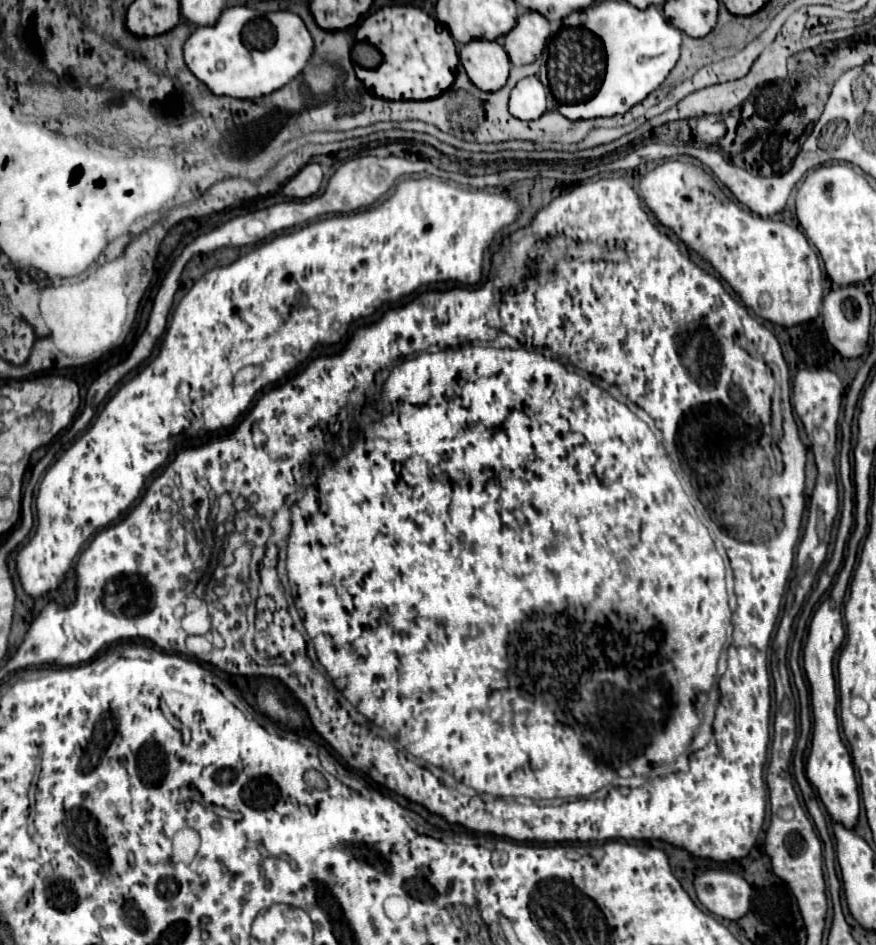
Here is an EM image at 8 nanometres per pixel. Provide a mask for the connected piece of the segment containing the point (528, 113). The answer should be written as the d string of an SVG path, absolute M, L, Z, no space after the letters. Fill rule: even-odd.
M529 76L517 82L511 90L509 112L519 120L537 120L547 110L547 90L537 76Z

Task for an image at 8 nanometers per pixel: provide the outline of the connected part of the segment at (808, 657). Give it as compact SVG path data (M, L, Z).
M849 556L845 560L845 566L841 568L841 572L833 584L829 598L823 600L823 604L813 614L807 642L803 648L803 666L805 666L805 674L809 680L809 686L811 686L811 706L813 706L813 738L811 738L811 752L809 752L809 758L805 764L805 774L811 782L811 786L817 790L817 794L819 794L823 806L827 808L827 812L831 814L833 822L845 824L845 828L857 826L859 790L857 790L851 756L839 736L839 720L835 714L837 690L835 690L835 678L833 678L833 658L845 638L845 630L843 630L843 622L841 622L841 604L843 604L851 568L853 568L851 564L853 564L853 556Z

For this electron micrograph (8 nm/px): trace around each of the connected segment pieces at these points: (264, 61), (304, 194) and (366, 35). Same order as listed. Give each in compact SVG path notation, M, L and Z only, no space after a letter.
M233 6L221 12L221 20L213 28L195 28L185 42L185 64L213 94L259 98L295 78L311 52L311 34L297 14L289 10L261 14L247 6Z
M307 164L299 170L283 188L283 194L289 198L309 198L313 196L323 182L323 170L319 164Z
M385 6L381 10L369 14L361 22L361 26L355 32L355 38L373 44L383 54L383 62L375 70L355 70L357 78L365 84L365 88L379 98L387 98L387 100L431 100L431 98L441 96L455 80L459 58L455 52L453 38L443 24L439 24L437 20L433 20L431 16L421 12L419 8Z

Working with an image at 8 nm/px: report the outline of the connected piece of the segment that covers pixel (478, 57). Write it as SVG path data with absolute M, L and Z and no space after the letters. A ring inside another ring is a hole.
M473 40L461 50L459 58L469 80L479 90L495 92L507 82L511 62L499 42Z

